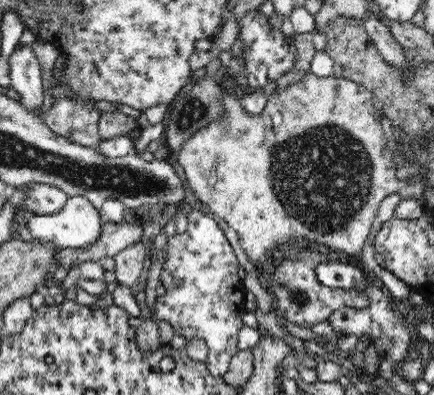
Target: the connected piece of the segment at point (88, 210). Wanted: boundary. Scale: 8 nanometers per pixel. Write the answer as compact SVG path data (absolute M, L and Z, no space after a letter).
M86 196L70 197L66 205L52 215L24 215L26 230L31 237L59 242L61 247L80 248L96 242L102 232L102 220L99 211Z

